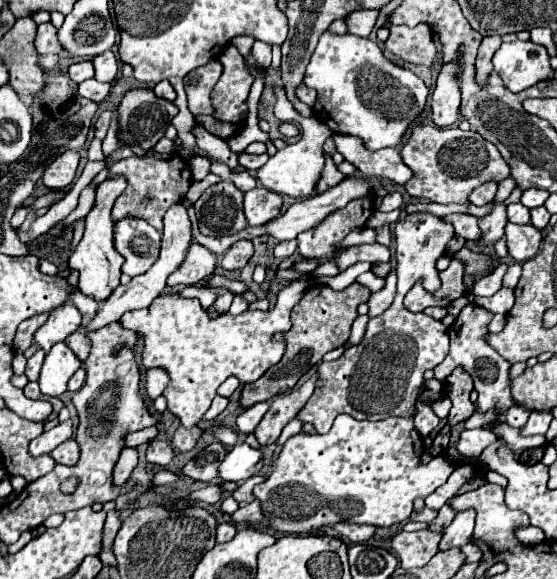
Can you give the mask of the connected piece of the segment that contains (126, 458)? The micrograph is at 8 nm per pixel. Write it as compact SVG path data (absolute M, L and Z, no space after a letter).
M125 447L117 465L115 465L115 471L113 471L113 479L115 479L115 485L125 485L129 475L133 473L133 469L137 467L137 459L139 459L139 453L137 449L133 447Z

